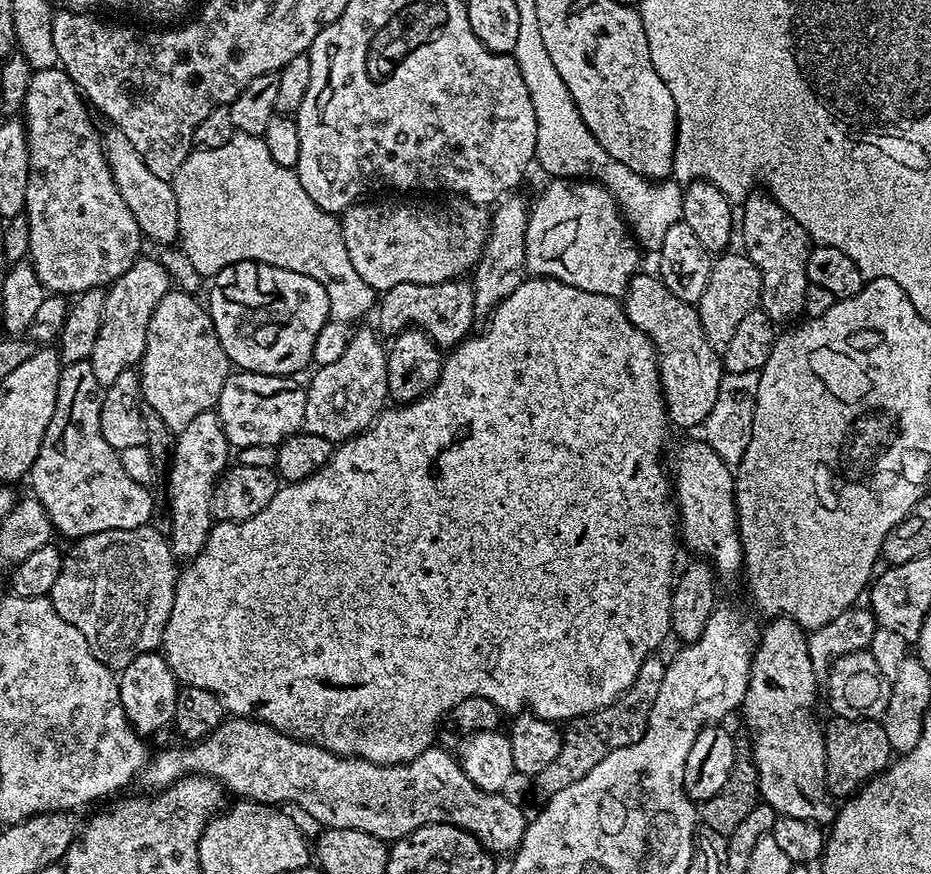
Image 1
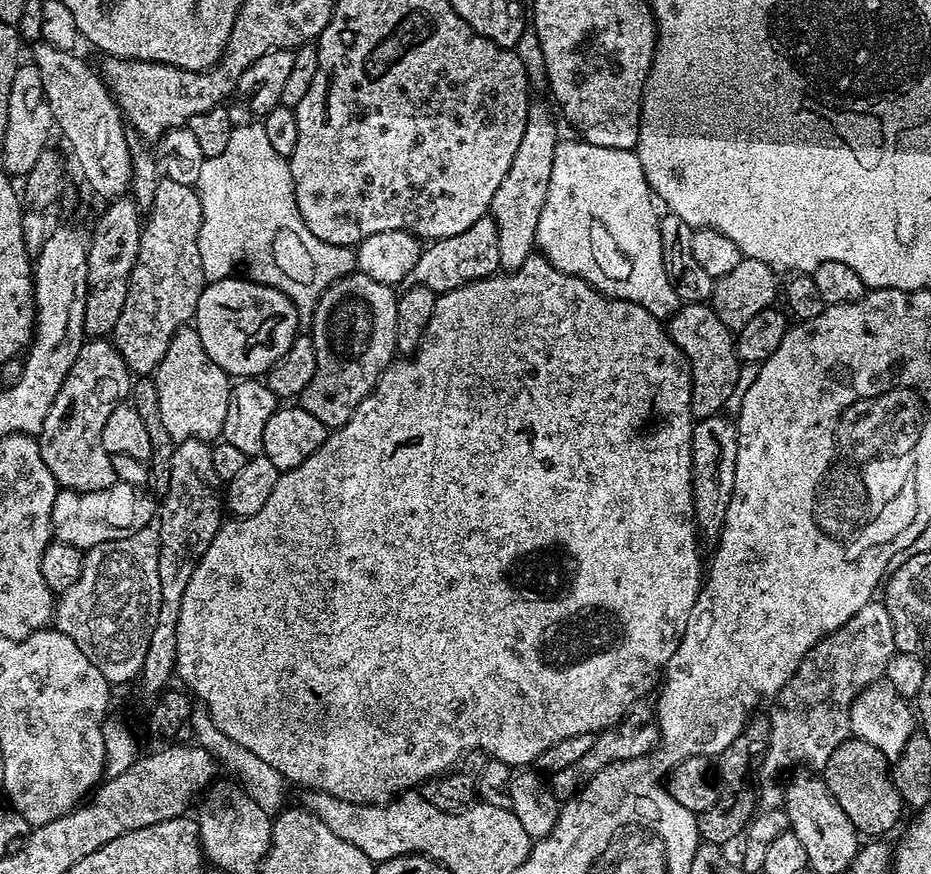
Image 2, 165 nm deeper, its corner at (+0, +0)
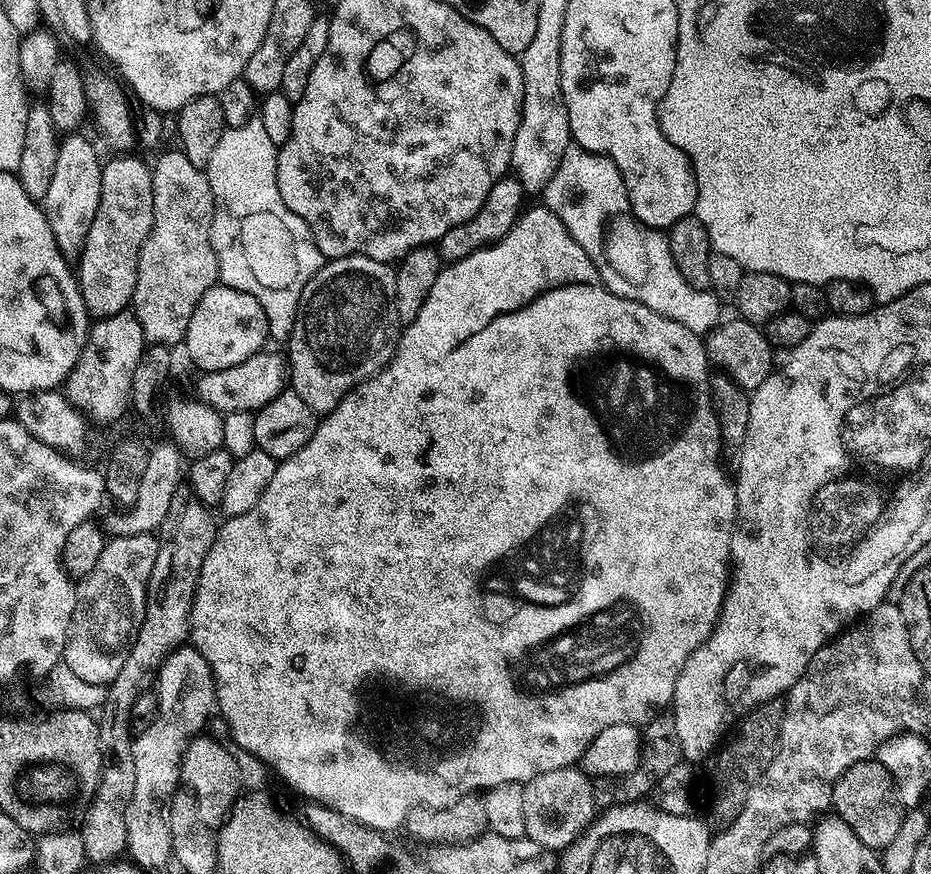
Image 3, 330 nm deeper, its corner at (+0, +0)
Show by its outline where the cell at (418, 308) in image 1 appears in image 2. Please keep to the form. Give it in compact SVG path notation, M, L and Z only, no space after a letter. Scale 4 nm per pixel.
M491 215L478 218L470 230L462 230L462 234L454 234L450 238L431 241L421 251L414 270L408 273L409 285L421 284L437 294L453 292L463 284L471 284L473 280L484 280L487 276L501 271L498 258L498 226Z

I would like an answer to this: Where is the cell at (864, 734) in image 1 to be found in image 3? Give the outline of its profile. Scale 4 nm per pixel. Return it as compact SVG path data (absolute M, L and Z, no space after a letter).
M875 758L854 762L854 766L850 766L836 779L832 788L832 808L835 815L841 816L850 830L858 834L858 842L877 850L888 847L897 837L906 813L896 793L892 775Z

